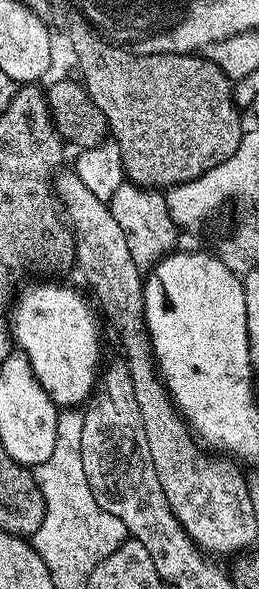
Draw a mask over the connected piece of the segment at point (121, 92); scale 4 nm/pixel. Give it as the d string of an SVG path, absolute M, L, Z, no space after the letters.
M98 45L96 47L97 55L93 62L85 66L85 72L88 77L83 80L83 85L89 94L95 100L95 104L103 112L103 116L109 121L109 134L112 141L117 142L119 152L122 154L122 168L124 177L129 182L138 182L141 186L161 186L168 188L178 185L181 182L195 180L203 176L211 168L215 168L219 163L226 161L228 157L234 156L235 150L239 148L243 125L241 126L241 114L235 101L235 86L231 79L217 65L209 61L208 57L198 56L193 52L168 52L169 54L132 54L125 50L124 45Z

